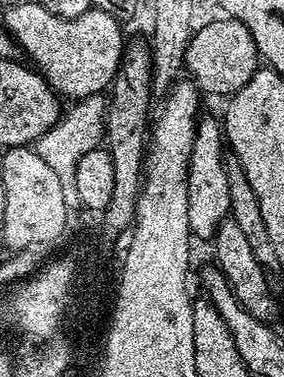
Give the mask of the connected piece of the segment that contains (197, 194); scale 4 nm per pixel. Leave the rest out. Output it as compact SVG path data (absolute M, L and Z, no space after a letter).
M200 119L195 126L193 154L189 158L189 226L192 237L199 236L207 242L214 241L215 231L228 219L229 178L223 165L225 159L225 137L220 121Z

